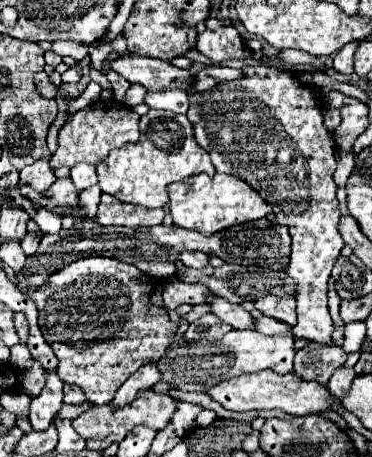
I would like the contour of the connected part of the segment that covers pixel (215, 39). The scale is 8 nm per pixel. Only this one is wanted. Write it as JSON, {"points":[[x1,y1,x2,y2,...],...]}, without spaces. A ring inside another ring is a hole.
{"points":[[220,26,218,30,204,30,198,36,196,48,210,60,222,62,240,58,246,60,252,56,252,52,242,44,242,38,234,26]]}

